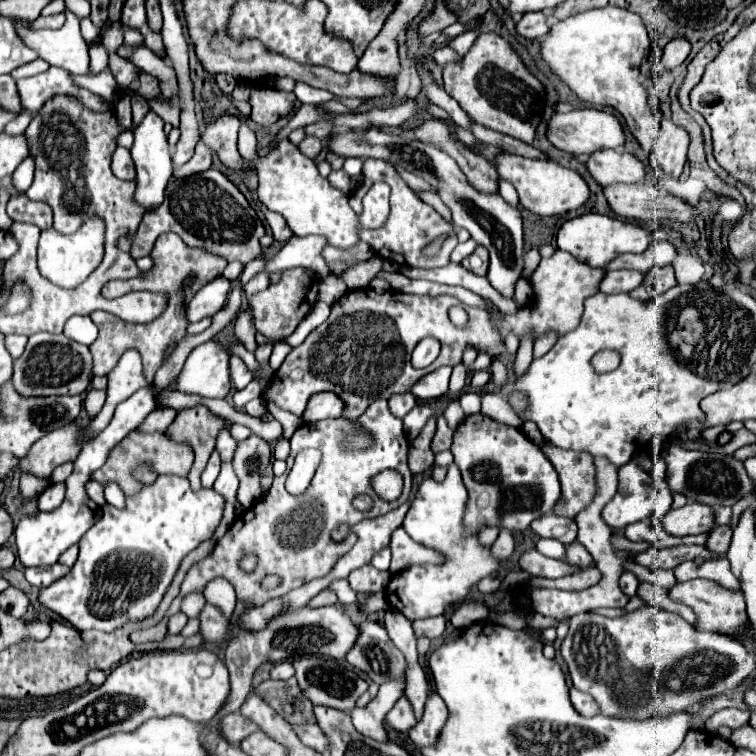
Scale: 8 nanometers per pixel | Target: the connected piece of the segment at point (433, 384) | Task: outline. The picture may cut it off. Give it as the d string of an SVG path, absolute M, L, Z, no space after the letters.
M438 368L432 374L426 374L424 378L420 378L414 386L412 386L412 394L418 400L434 400L434 398L442 398L448 394L448 380L450 380L450 372L452 368Z

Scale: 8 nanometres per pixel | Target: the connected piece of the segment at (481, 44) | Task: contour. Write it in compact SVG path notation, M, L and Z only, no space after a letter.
M496 32L480 34L460 66L444 70L444 88L468 116L486 128L532 144L546 106L544 84L526 68L518 52Z

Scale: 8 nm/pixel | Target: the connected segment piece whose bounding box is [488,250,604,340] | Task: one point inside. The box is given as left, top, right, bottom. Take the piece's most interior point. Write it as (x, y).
(561, 284)

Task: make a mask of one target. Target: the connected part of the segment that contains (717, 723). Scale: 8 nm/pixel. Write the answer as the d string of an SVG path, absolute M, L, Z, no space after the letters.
M722 708L720 712L716 712L714 716L710 716L704 724L704 728L708 732L716 732L720 726L730 726L732 730L734 728L740 728L744 724L748 724L750 720L750 712L748 710L738 710L738 708Z

